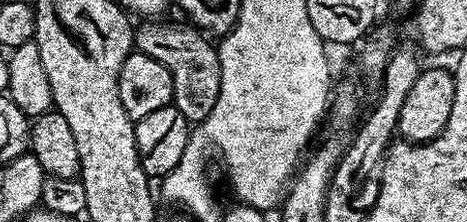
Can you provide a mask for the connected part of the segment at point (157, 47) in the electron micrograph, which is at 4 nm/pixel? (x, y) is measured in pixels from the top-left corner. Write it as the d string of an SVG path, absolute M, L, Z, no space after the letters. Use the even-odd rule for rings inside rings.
M148 20L137 25L134 30L134 46L139 53L158 60L170 72L174 92L172 105L186 116L190 124L199 124L210 116L218 100L218 88L222 88L222 68L220 51L211 46L209 39L191 24L164 22L165 20Z

